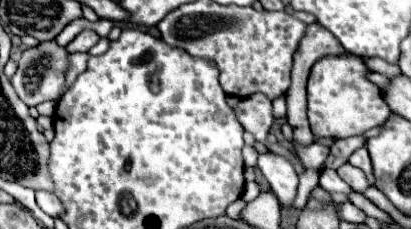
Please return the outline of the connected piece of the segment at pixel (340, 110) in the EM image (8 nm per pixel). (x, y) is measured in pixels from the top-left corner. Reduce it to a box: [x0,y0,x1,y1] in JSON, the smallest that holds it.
[307,52,391,138]

